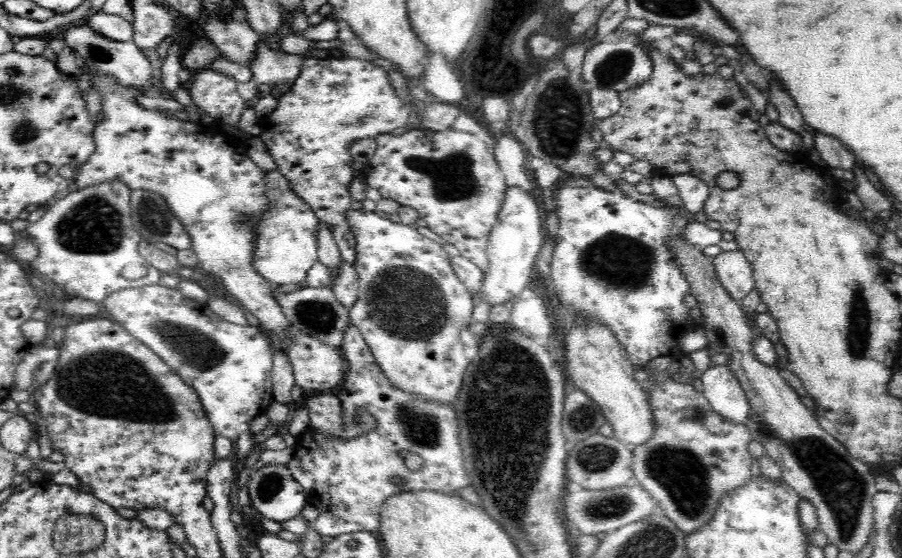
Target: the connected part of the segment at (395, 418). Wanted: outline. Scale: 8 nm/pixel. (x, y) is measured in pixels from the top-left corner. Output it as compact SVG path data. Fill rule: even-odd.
M351 322L344 329L341 348L348 362L348 372L340 384L342 389L337 393L342 401L342 419L346 425L356 424L356 412L363 408L376 419L376 426L356 439L338 440L320 434L308 425L298 438L294 456L287 467L304 489L307 502L319 512L314 521L307 522L307 526L318 535L378 534L380 510L386 498L406 490L435 490L451 494L471 484L462 456L460 425L454 403L423 400L396 388L376 364L360 329ZM400 450L421 456L424 460L422 467L416 471L408 469L398 455ZM394 477L401 477L403 483L394 485L390 481Z

